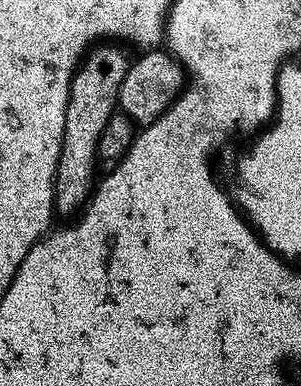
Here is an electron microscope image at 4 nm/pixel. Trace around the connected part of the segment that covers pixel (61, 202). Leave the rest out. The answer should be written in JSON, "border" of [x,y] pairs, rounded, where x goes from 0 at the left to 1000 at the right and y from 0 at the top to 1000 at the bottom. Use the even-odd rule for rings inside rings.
{"border":[[[339,106],[296,124],[289,140],[259,163],[229,223],[223,282],[209,313],[203,358],[203,404],[189,420],[183,466],[183,536],[216,562],[243,562],[279,539],[316,492],[309,451],[329,443],[322,378],[332,350],[379,290],[392,285],[389,251],[409,220],[409,199],[435,161],[412,119],[375,106]]]}

